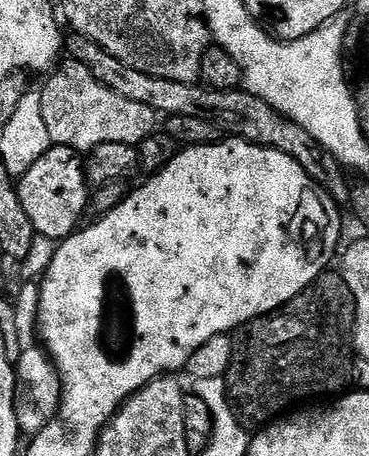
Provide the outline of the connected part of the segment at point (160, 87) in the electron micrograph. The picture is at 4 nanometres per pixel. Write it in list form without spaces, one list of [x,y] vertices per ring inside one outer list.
[[[77,33],[71,36],[64,43],[68,55],[70,51],[69,58],[75,63],[84,64],[92,77],[96,77],[100,85],[112,89],[112,93],[120,93],[120,97],[128,97],[128,101],[136,101],[139,105],[148,105],[148,109],[159,116],[198,117],[217,124],[219,130],[227,136],[243,139],[252,145],[276,149],[292,157],[292,161],[296,161],[296,165],[300,165],[300,169],[304,169],[304,173],[308,173],[308,177],[320,184],[337,203],[342,205],[349,200],[351,184],[346,183],[347,172],[338,159],[328,154],[320,141],[308,133],[308,129],[300,129],[296,121],[284,118],[262,98],[245,89],[218,91],[195,82],[181,83],[168,81],[164,77],[152,77],[148,73],[140,73],[140,69],[132,69],[132,65],[124,65],[124,61],[116,61],[116,57],[96,45],[96,41]]]

